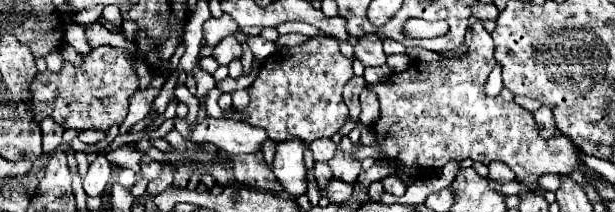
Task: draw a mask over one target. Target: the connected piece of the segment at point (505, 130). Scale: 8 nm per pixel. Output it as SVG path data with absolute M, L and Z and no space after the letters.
M475 22L471 28L471 42L469 50L461 60L447 60L447 62L415 62L405 72L391 74L387 80L373 84L373 92L377 94L381 102L381 114L377 124L371 128L375 132L373 144L353 144L349 136L343 136L337 144L337 150L343 154L353 156L355 160L363 162L363 158L377 158L377 160L391 160L397 166L409 166L413 170L441 170L451 160L479 160L483 164L489 164L493 160L505 162L513 172L515 178L523 184L537 184L539 176L543 174L569 174L577 170L581 160L575 154L575 146L567 136L551 136L549 140L539 138L537 126L531 118L531 112L517 106L515 102L505 102L501 96L487 98L483 92L485 80L489 72L495 66L493 58L493 40L491 34L483 28L483 22Z

